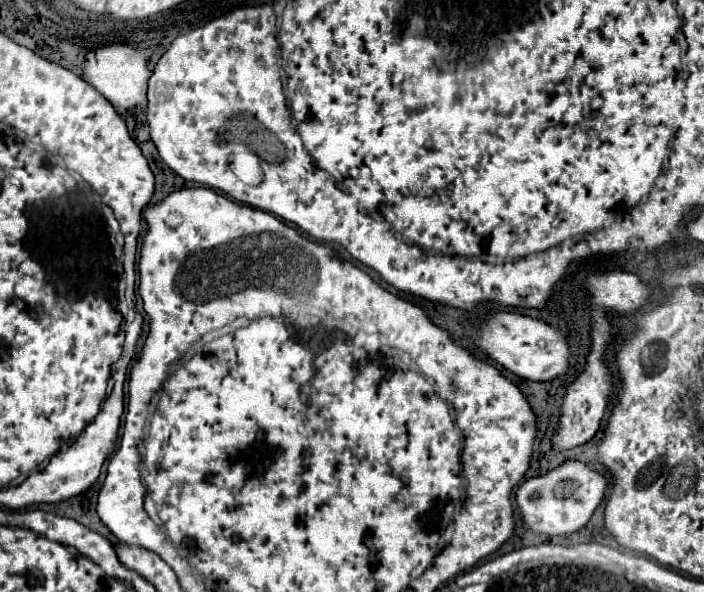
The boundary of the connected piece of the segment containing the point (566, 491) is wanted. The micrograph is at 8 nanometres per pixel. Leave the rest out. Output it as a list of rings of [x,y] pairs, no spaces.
[[[566,461],[546,475],[526,479],[516,491],[516,503],[526,529],[538,535],[570,535],[582,529],[604,499],[606,479],[580,461]]]

